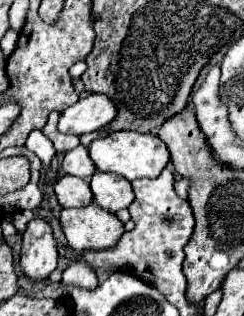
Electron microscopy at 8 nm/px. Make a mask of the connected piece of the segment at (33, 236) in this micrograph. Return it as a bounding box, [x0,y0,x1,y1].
[21,218,57,282]

